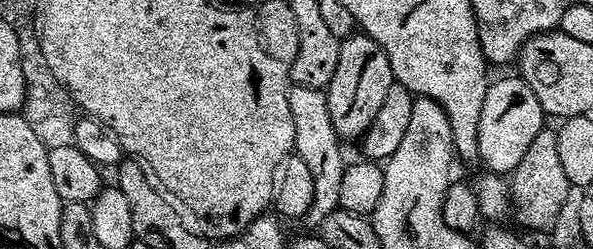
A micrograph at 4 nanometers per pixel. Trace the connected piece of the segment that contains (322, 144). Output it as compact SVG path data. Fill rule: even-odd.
M291 85L288 92L288 108L292 111L292 128L294 129L293 153L302 157L304 164L308 164L308 172L312 172L314 177L314 195L304 222L305 225L318 228L321 227L324 216L338 209L340 179L346 171L348 158L342 155L344 142L339 138L332 124L325 90Z

